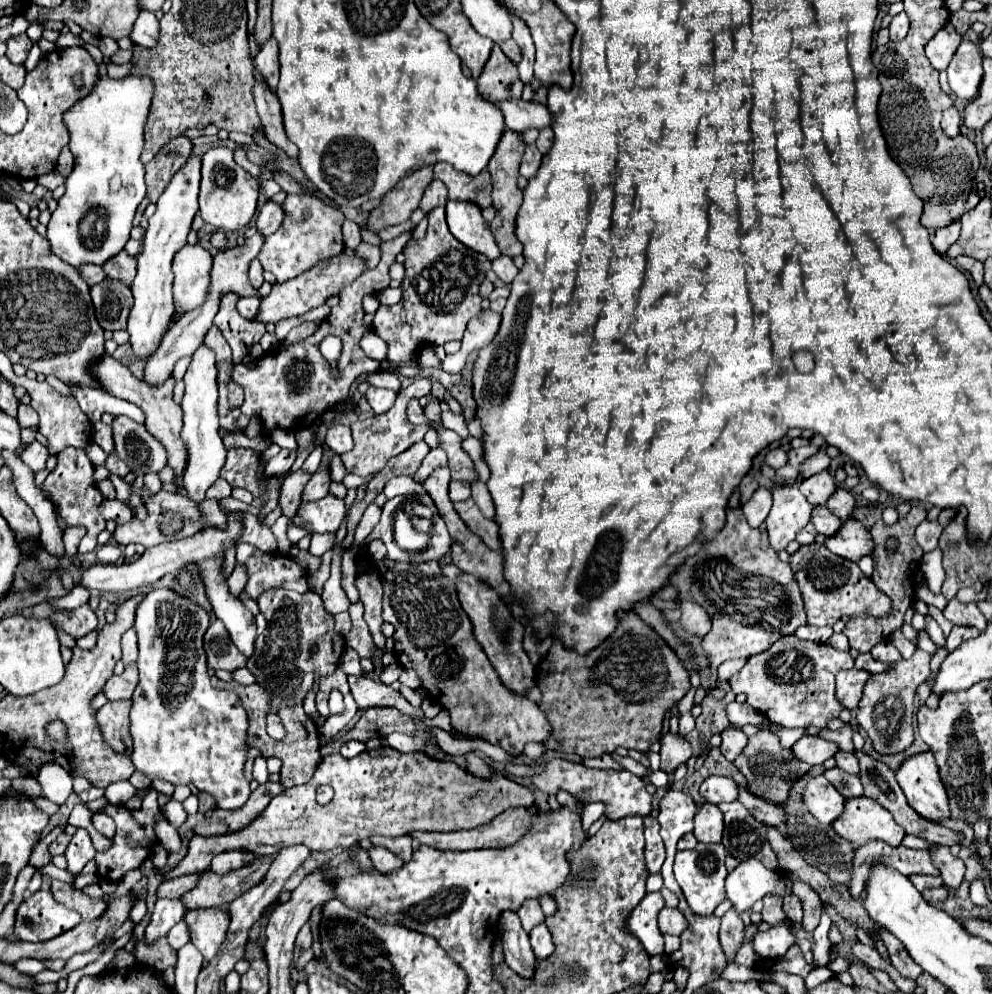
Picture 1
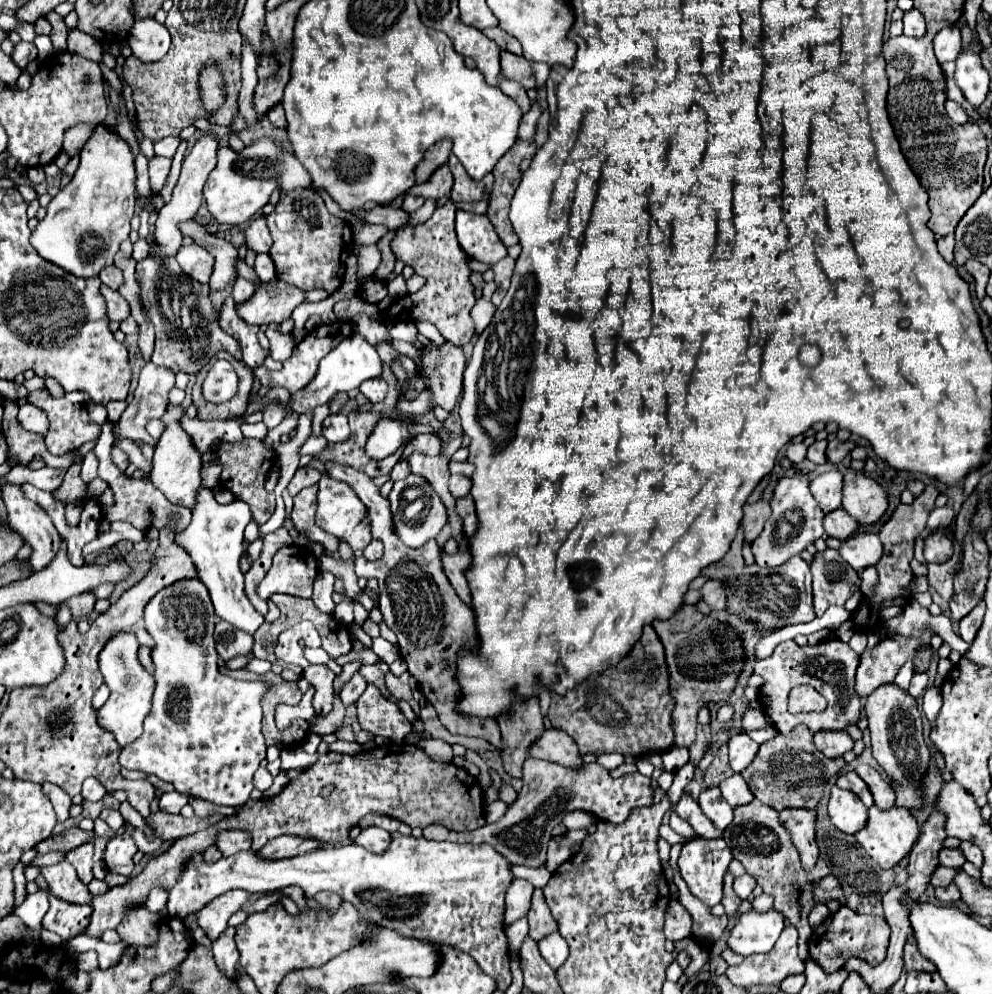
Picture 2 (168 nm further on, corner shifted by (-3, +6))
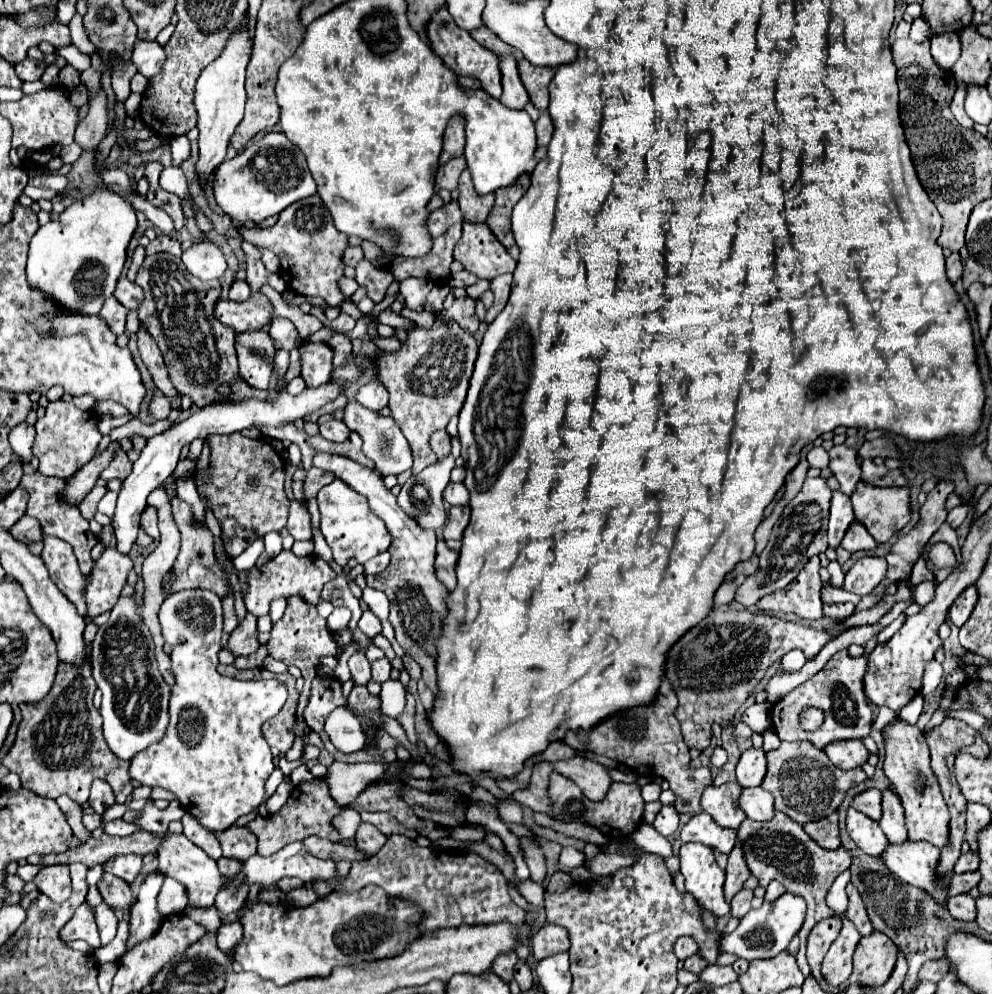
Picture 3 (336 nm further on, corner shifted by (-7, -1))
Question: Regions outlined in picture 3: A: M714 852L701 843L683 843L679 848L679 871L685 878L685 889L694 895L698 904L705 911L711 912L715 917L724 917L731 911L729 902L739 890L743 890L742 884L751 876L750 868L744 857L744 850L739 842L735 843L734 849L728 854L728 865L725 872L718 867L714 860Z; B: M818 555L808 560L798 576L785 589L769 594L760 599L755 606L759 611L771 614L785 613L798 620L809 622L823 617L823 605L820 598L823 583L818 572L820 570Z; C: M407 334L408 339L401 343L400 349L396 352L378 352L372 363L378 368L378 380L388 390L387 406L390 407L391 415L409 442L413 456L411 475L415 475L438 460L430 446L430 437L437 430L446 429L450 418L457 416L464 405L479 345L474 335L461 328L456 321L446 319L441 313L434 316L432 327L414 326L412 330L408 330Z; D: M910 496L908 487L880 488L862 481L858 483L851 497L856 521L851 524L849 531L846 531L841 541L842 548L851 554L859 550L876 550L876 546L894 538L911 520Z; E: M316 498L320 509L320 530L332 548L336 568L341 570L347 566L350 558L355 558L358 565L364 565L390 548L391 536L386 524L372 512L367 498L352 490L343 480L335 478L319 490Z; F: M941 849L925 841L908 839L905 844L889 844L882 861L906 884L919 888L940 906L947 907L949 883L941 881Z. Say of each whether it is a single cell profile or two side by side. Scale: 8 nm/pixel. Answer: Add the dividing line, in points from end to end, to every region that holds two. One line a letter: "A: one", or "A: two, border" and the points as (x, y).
A: two, border (725, 872), (723, 893), (724, 898), (728, 902)
B: one
C: one
D: two, border (856, 521), (859, 521), (867, 529), (868, 533), (878, 544)
E: one
F: one

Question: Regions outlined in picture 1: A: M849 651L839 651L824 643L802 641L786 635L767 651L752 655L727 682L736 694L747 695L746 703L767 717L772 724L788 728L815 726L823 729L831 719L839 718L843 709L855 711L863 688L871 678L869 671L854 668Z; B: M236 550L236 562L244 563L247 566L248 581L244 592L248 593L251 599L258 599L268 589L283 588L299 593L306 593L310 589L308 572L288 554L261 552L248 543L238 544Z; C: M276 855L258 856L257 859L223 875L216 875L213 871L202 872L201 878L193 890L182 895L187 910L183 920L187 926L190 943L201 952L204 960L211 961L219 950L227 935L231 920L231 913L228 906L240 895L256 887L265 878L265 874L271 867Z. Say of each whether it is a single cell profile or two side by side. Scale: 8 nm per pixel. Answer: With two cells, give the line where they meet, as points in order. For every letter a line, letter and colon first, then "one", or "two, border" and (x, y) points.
A: two, border (853, 668), (843, 669), (835, 676), (835, 696), (845, 707)
B: one
C: two, border (227, 907), (194, 908), (188, 910)

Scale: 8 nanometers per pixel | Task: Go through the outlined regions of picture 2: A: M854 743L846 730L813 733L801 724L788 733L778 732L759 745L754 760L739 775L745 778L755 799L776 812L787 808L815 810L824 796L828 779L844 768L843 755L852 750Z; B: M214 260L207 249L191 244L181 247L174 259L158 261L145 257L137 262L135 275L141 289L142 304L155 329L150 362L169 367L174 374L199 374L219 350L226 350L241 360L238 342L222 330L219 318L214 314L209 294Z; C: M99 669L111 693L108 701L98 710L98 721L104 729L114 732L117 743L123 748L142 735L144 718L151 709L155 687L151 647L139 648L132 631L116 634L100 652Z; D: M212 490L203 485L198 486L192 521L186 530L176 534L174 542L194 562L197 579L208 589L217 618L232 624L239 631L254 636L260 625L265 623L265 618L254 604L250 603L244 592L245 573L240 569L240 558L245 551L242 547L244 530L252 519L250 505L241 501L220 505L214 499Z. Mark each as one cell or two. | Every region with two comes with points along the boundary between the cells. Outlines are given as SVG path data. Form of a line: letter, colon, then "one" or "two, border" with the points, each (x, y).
A: two, border (813, 733), (813, 745), (823, 755), (842, 757)
B: two, border (174, 258), (179, 267), (191, 279), (202, 284), (208, 284)
C: two, border (139, 648), (136, 653), (137, 659), (141, 666), (152, 674)
D: one

